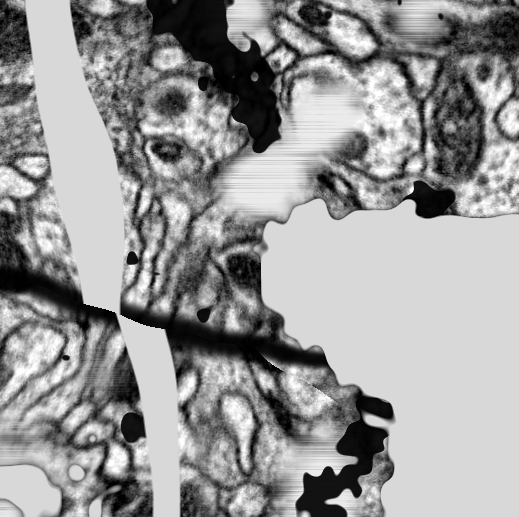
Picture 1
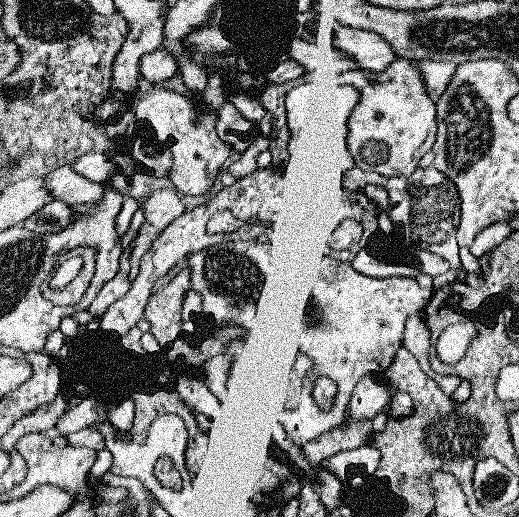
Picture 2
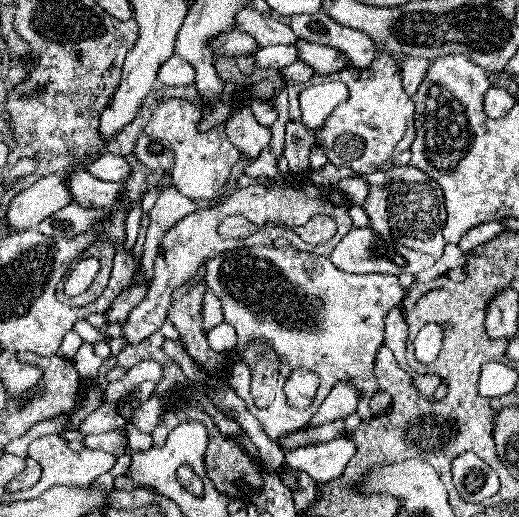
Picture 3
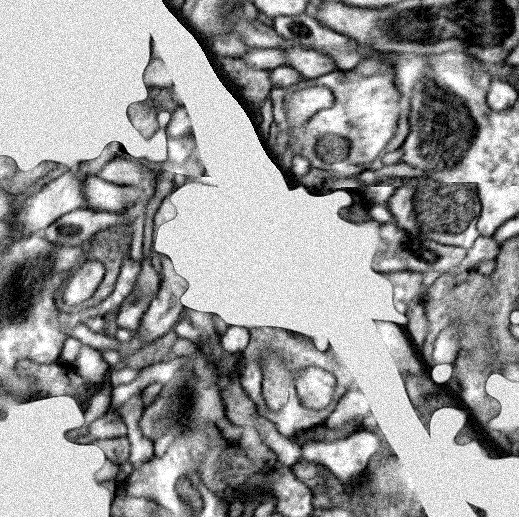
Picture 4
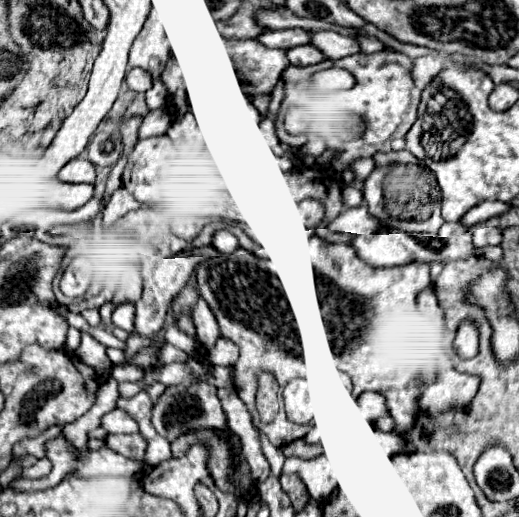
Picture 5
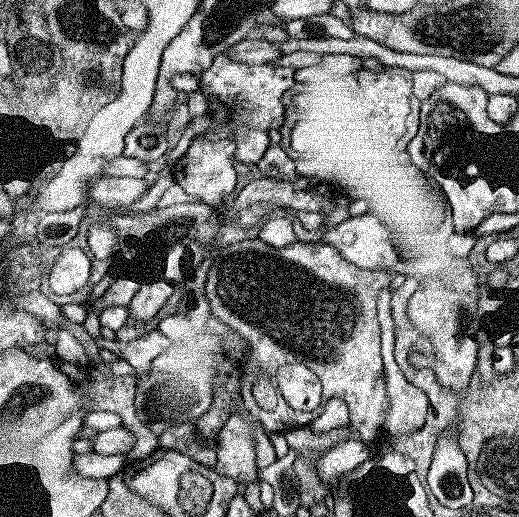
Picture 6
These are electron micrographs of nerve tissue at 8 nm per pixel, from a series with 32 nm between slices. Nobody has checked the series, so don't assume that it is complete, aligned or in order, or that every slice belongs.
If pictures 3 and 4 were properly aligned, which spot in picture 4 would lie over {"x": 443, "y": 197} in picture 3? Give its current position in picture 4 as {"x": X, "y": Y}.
{"x": 478, "y": 189}

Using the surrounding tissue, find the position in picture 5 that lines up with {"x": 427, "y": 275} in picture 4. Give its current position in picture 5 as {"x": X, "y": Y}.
{"x": 435, "y": 262}

